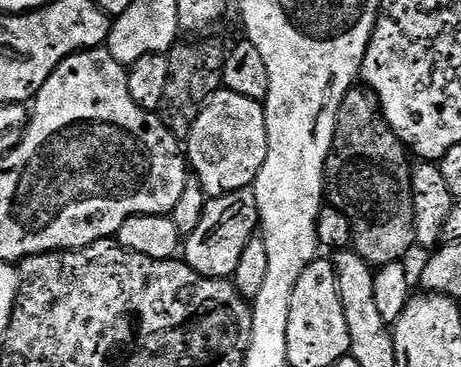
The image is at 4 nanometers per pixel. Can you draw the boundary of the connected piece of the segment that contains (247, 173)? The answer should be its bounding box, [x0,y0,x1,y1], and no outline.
[184,89,268,197]

